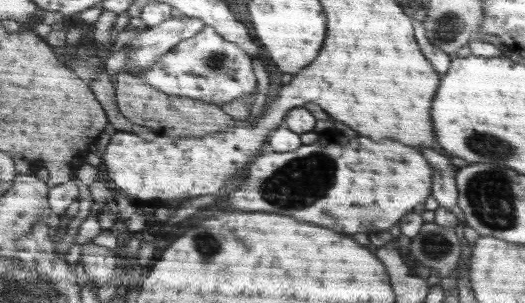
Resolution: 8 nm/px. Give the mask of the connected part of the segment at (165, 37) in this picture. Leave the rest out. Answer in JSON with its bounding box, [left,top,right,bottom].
[123,16,204,75]

